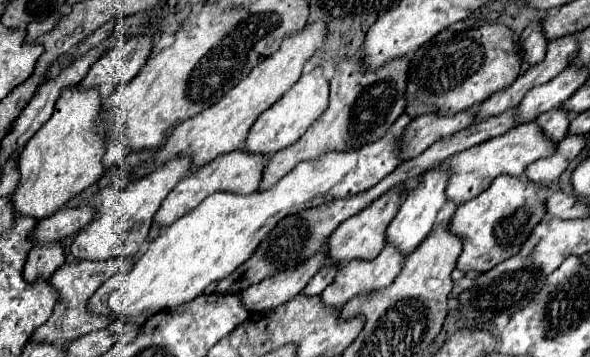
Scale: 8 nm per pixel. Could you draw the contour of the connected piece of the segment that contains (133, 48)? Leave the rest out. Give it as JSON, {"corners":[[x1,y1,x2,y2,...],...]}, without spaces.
{"corners":[[139,35,111,47,95,65,89,69,87,77,79,83,81,89,95,89,105,85,125,85,129,83,147,61,151,53,151,35]]}

